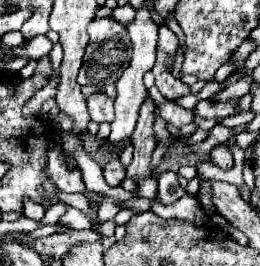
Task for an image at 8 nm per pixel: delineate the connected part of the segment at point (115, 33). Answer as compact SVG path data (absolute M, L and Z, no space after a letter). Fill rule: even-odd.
M113 16L109 18L95 18L87 28L91 40L87 46L87 52L83 56L83 66L79 68L79 82L81 86L99 86L103 88L109 80L115 82L121 78L121 72L125 72L125 64L129 64L129 36L125 32L125 26L119 24Z

